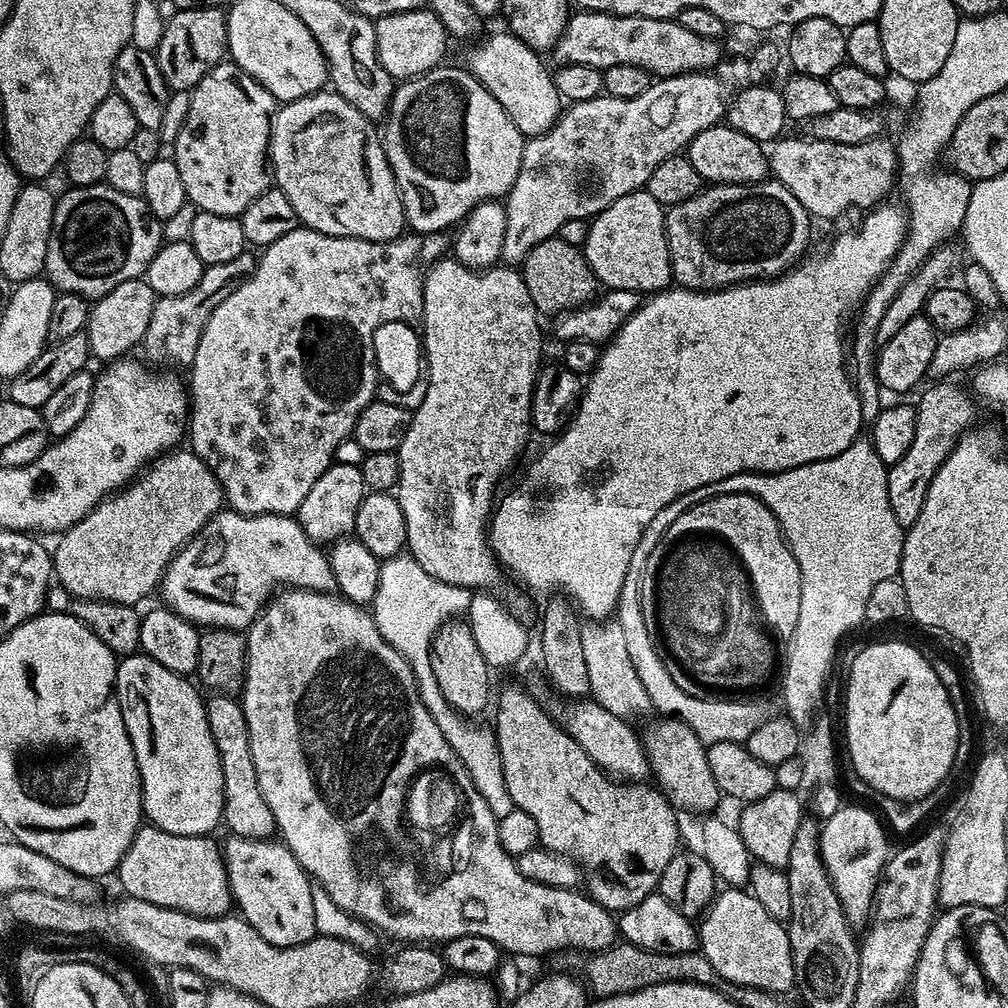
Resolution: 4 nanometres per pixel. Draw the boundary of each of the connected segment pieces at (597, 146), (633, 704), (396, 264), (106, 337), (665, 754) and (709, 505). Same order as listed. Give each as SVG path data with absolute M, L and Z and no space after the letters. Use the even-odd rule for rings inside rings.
M711 71L683 72L677 76L665 76L657 79L646 91L634 98L614 98L607 94L601 94L590 98L586 102L569 103L561 111L560 117L556 119L556 125L553 128L546 130L541 136L525 139L524 149L522 150L522 166L518 170L518 178L514 178L514 186L509 190L506 199L503 201L504 209L506 210L506 236L502 238L501 261L508 266L523 265L526 254L530 254L530 250L534 250L534 246L538 246L538 242L553 239L566 222L571 220L591 221L593 216L596 216L602 210L606 210L606 206L618 202L618 198L622 198L631 192L641 191L647 185L650 174L654 174L654 169L658 166L658 162L666 162L666 158L683 153L687 149L688 143L699 132L707 128L713 128L715 124L721 123L728 114L730 91L728 92L727 86L718 77L712 75L716 74Z
M614 618L607 621L587 621L582 628L582 651L585 655L587 678L590 679L589 695L604 709L624 719L640 716L653 707L649 695L643 689L638 674L627 653L622 626Z
M298 226L290 230L290 234L282 234L278 242L268 245L259 253L252 273L240 283L234 294L230 294L230 298L226 298L226 302L218 305L214 314L210 314L210 322L206 322L202 338L198 338L194 362L190 365L192 388L190 384L190 415L186 420L186 436L189 441L192 439L191 451L202 458L202 462L210 466L214 478L218 478L231 511L240 512L243 516L291 516L299 513L302 498L314 490L314 482L318 482L324 471L332 467L340 443L351 437L358 422L358 414L377 395L378 373L374 346L370 342L372 335L378 326L386 322L404 322L413 326L421 323L424 315L424 273L449 248L450 236L447 231L405 234L397 240L370 242L362 238L331 236L313 228Z
M131 280L122 282L122 286L114 286L110 294L100 297L88 309L88 351L100 362L111 362L127 357L132 347L143 345L146 326L150 323L150 313L154 310L154 302L158 299L156 292L150 290L147 280Z
M660 718L657 721L642 732L644 753L648 755L648 767L655 787L677 810L685 808L688 812L711 813L711 808L722 800L722 793L718 782L714 782L714 774L710 774L706 745L681 720Z
M739 492L699 500L668 527L664 540L676 540L687 532L713 532L713 537L723 541L739 557L748 573L759 619L773 633L776 631L783 638L791 638L794 626L798 626L798 610L802 606L802 574L780 523L760 497Z

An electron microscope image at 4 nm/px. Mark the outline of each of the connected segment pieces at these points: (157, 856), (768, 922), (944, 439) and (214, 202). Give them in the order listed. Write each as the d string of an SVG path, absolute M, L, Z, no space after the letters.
M141 826L134 834L118 869L124 896L133 896L142 902L154 902L154 906L166 906L192 916L226 916L233 911L234 901L228 875L224 869L224 854L219 843L207 836L179 836L166 834L159 828Z
M725 887L717 891L716 897L712 899L698 924L698 948L704 953L710 966L714 966L721 981L742 986L758 986L758 990L771 992L793 991L796 975L794 958L790 954L788 929L781 921L770 918L770 914L766 914L766 909L758 902L758 898L754 898L751 892L744 888Z
M936 382L933 388L921 394L920 401L915 401L914 442L910 442L910 450L906 450L906 455L888 468L890 510L894 510L894 518L898 518L900 527L905 530L918 518L926 490L942 462L946 462L952 447L977 423L976 412L972 409L973 397L965 389L964 393L962 389L948 383L952 382Z
M231 62L215 64L191 89L191 94L190 114L186 114L186 122L182 122L182 130L178 130L178 138L171 145L171 159L178 166L178 174L182 174L189 201L199 211L239 218L246 206L270 187L268 139L278 101L250 74Z

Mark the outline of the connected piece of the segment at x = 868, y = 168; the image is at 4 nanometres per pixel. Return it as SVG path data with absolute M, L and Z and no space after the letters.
M787 136L771 145L768 166L774 179L802 202L809 217L840 216L851 208L871 209L887 197L884 195L892 183L897 183L898 157L893 141L877 138L846 146L842 142Z

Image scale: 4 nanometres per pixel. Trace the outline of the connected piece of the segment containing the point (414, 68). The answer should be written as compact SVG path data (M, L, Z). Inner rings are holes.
M427 7L382 16L375 21L375 25L378 58L393 81L411 80L414 76L426 75L431 68L441 67L443 60L440 59L448 48L450 37L442 22L438 22L438 18Z

